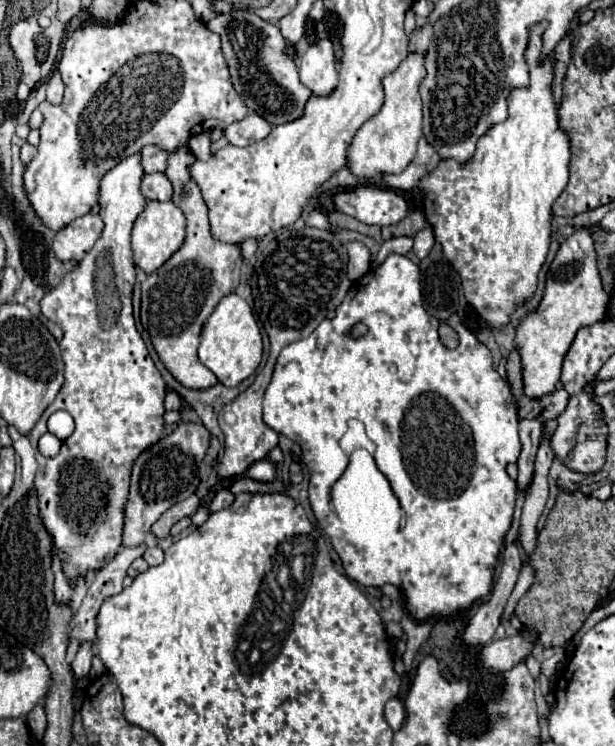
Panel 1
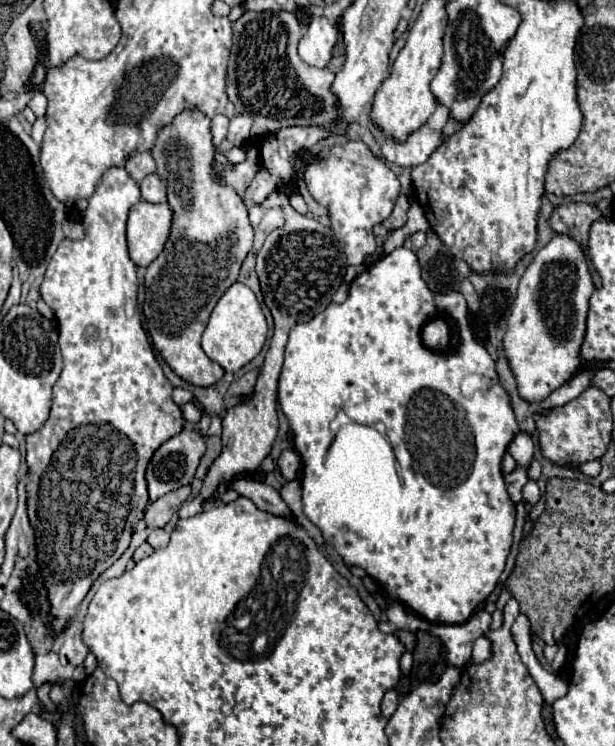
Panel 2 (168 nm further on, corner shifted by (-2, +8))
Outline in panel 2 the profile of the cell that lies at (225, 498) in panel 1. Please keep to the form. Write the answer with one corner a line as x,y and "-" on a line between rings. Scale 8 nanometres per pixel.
237,479
233,481
231,485
239,495
251,499
259,509
267,511
267,513
273,513
273,515
287,515
289,519
293,517
291,515
291,509
287,507
287,503
281,499
279,491
265,485
265,483
259,483
259,481
251,481
251,479

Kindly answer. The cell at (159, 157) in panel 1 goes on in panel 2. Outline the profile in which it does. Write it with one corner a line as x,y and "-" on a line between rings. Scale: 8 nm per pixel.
135,153
127,161
125,171
131,175
131,179
135,179
135,183
141,183
143,177
155,173
155,161
153,161
151,153

